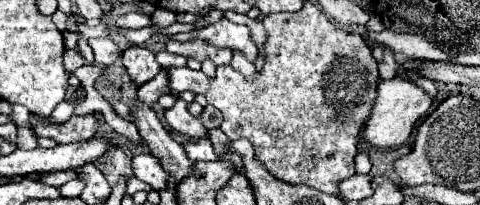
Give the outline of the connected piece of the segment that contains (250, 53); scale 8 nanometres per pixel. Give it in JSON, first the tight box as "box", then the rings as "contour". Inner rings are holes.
{"box":[169,18,258,64],"contour":[[[222,18],[220,22],[214,22],[212,26],[206,26],[202,30],[195,30],[187,33],[178,33],[169,36],[170,39],[186,42],[200,38],[206,40],[208,44],[216,46],[216,48],[230,48],[230,50],[238,50],[242,52],[252,64],[258,58],[258,50],[250,40],[250,30],[248,26],[238,26],[228,22],[226,18]]]}

